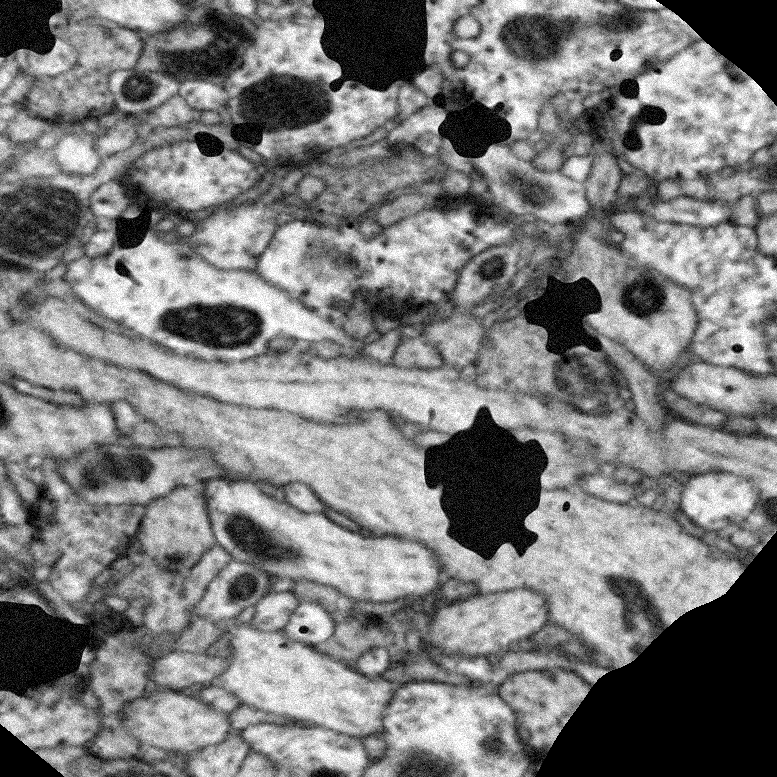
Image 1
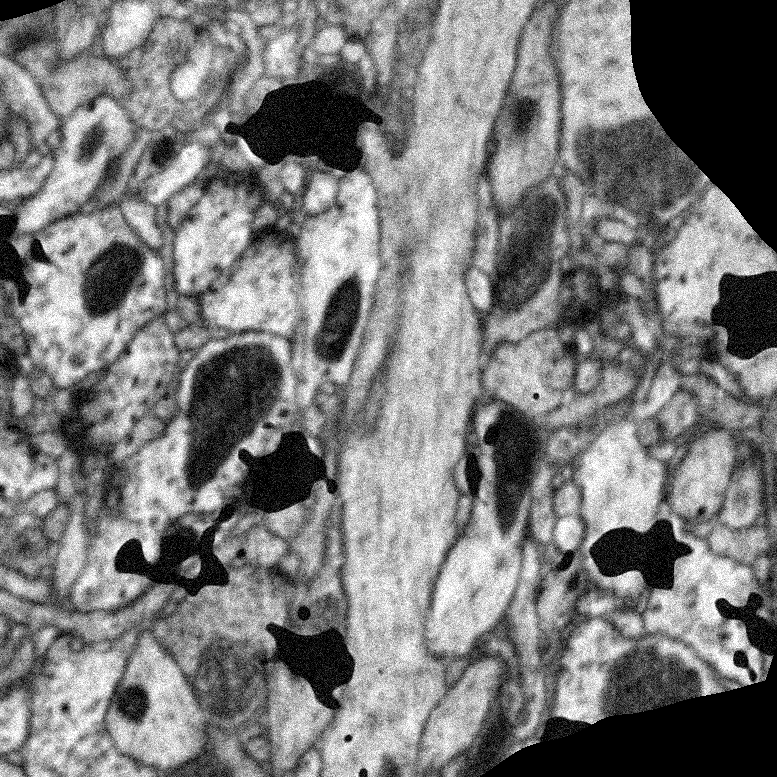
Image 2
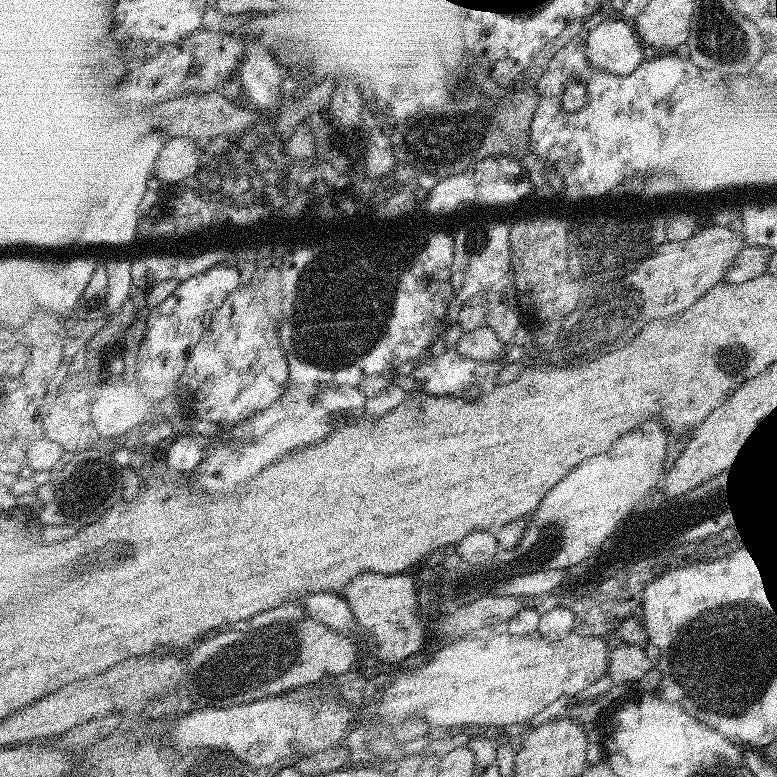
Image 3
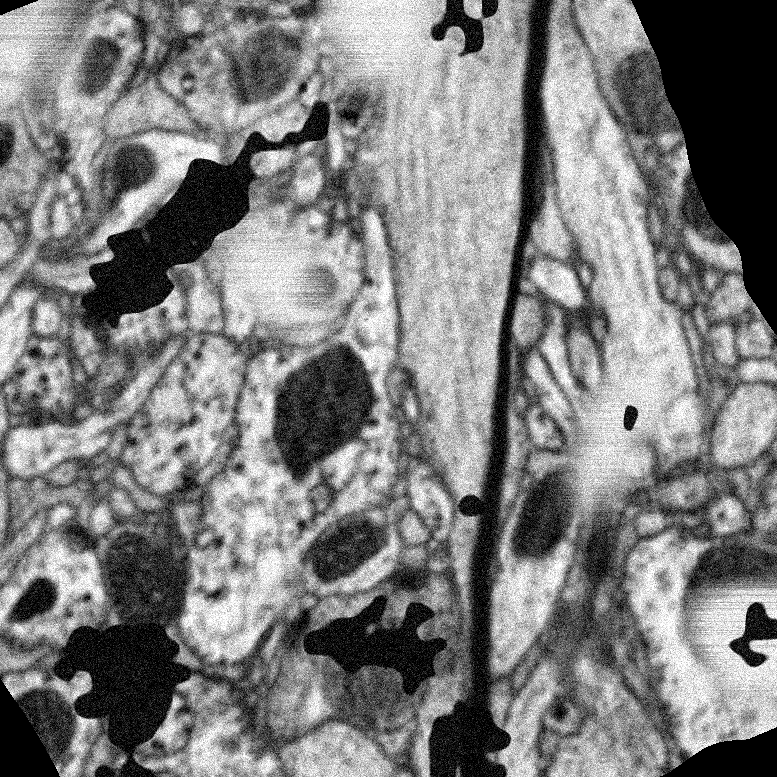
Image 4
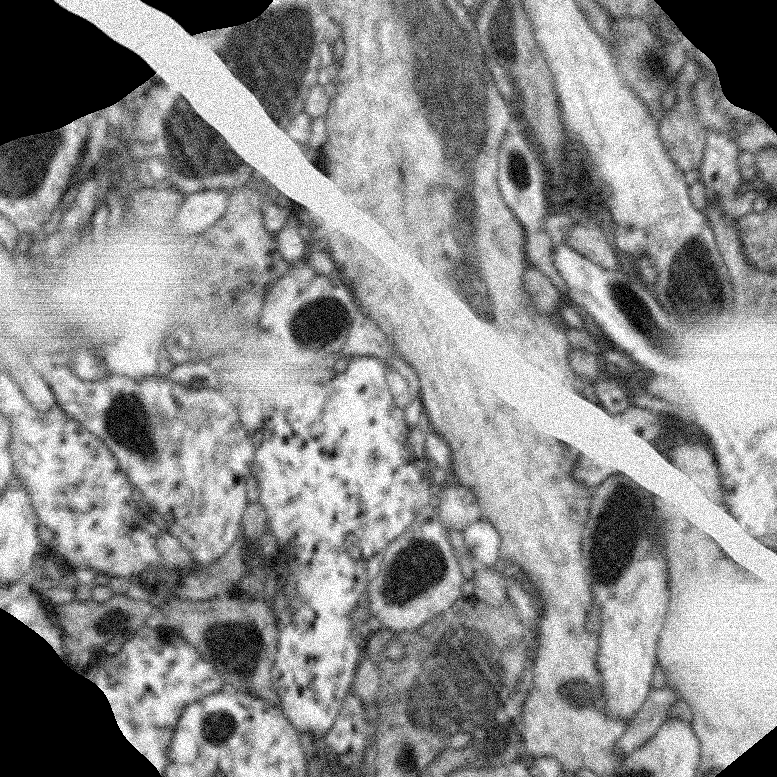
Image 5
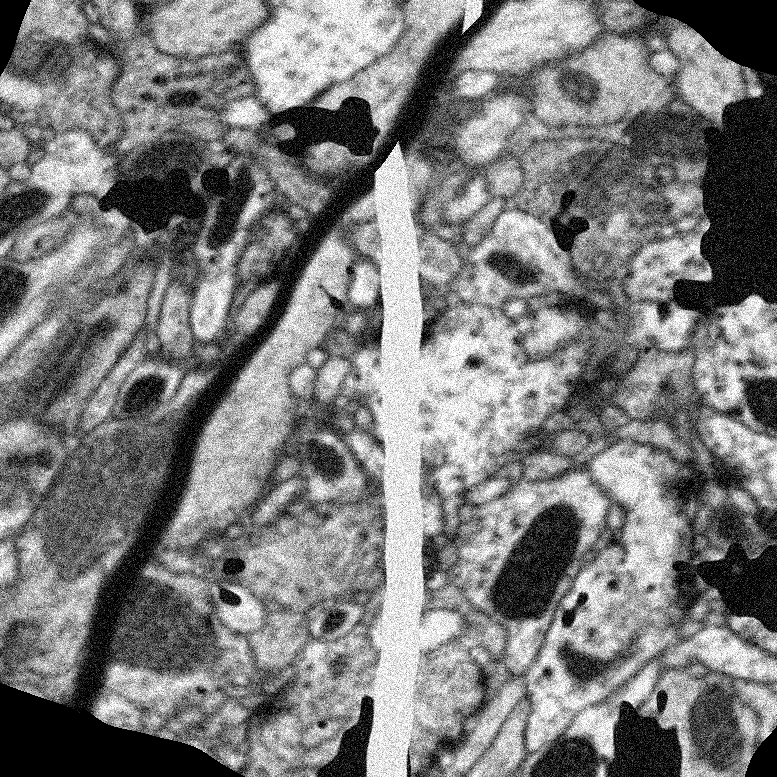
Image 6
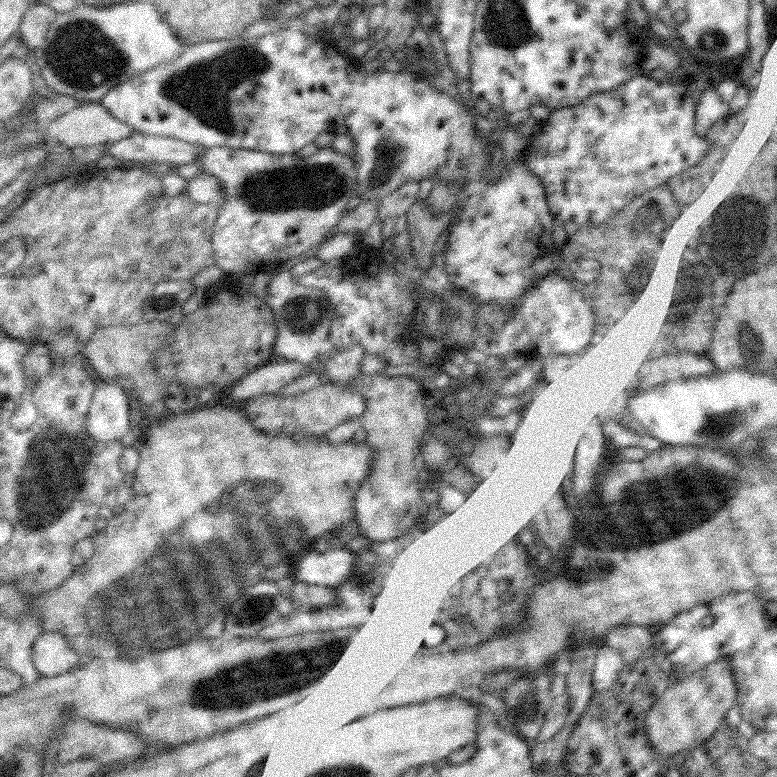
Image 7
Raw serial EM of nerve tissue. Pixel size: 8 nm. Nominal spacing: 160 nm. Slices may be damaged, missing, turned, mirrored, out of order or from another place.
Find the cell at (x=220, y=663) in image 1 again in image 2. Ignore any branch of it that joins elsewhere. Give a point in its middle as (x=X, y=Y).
(x=682, y=411)

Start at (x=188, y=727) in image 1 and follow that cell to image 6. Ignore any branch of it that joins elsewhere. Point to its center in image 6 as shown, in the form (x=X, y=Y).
(x=211, y=20)

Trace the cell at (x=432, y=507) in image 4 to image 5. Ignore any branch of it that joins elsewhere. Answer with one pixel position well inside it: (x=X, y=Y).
(x=481, y=539)

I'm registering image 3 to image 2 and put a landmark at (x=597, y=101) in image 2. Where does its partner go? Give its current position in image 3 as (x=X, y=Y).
(x=142, y=758)

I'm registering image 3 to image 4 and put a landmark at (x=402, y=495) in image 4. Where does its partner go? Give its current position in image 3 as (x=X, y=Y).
(x=458, y=353)

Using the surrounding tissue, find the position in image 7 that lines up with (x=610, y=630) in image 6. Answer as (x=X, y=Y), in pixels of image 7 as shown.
(x=250, y=92)

